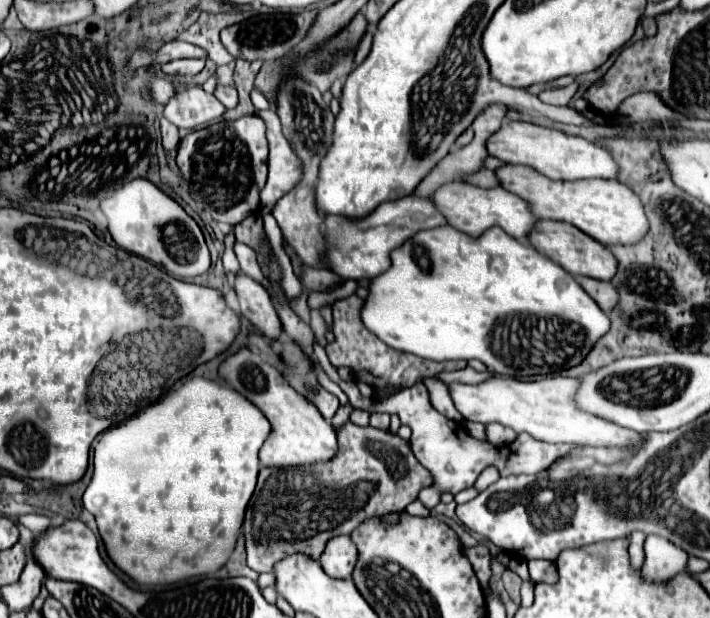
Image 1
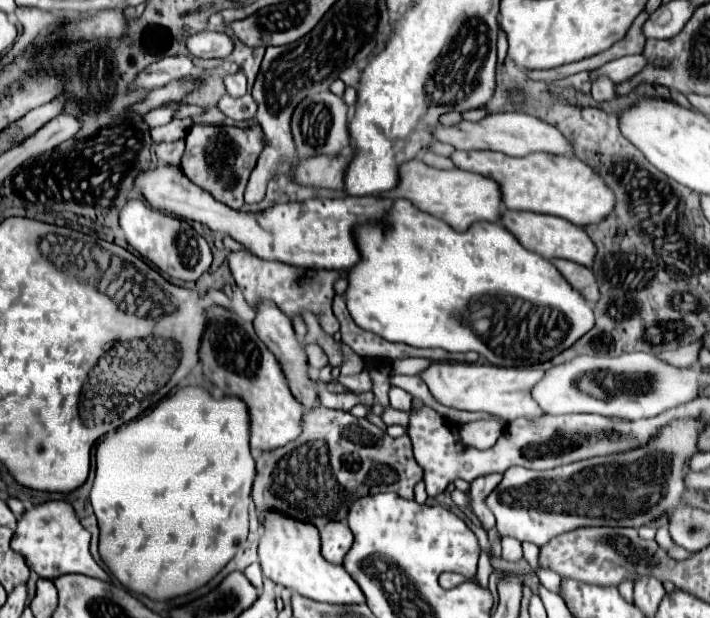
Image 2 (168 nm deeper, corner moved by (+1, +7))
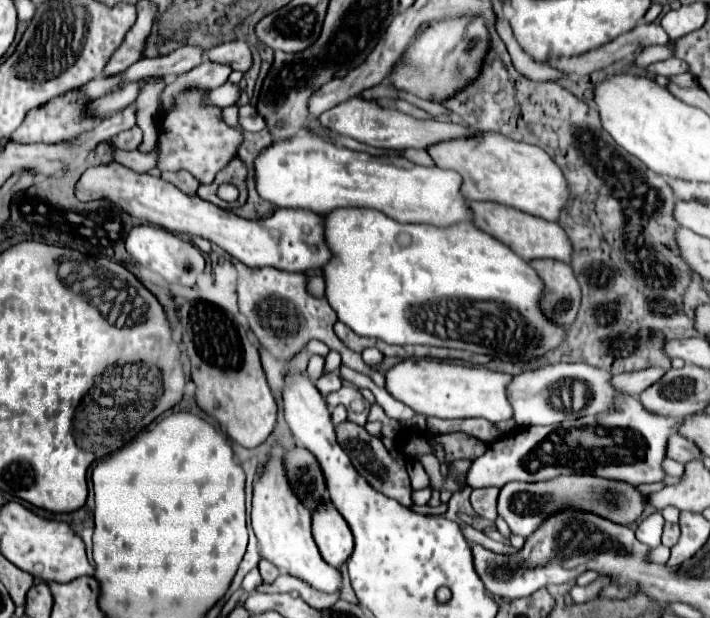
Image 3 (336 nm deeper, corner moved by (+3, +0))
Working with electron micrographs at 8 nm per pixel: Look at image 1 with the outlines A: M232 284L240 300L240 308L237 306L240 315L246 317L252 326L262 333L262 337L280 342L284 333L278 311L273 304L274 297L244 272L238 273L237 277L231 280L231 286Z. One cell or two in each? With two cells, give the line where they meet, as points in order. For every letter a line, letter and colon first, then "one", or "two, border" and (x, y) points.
A: one

